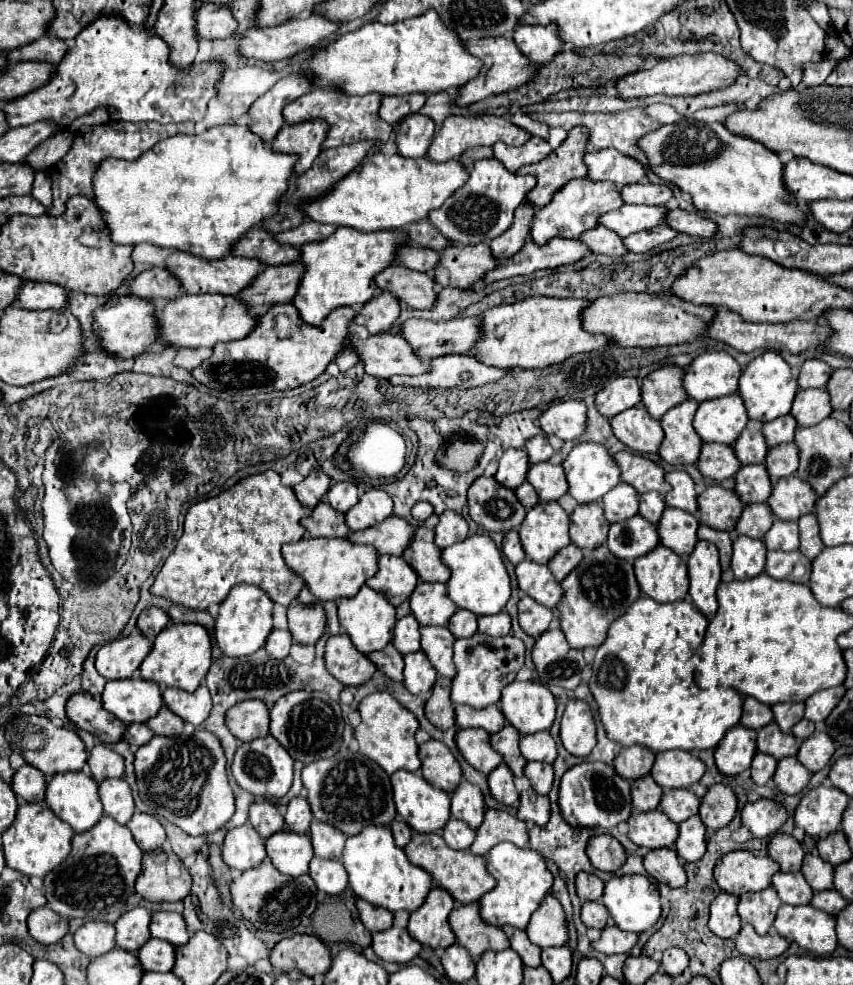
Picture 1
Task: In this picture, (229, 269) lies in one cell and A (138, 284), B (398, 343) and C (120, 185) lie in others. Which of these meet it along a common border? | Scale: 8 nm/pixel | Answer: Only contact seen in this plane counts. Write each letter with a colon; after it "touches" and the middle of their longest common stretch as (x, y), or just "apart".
A: touches (175, 276)
B: apart
C: touches (202, 256)

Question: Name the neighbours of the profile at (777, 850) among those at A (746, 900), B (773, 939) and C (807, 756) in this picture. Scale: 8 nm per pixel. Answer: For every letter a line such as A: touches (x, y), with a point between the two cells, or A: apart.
A: apart
B: apart
C: apart

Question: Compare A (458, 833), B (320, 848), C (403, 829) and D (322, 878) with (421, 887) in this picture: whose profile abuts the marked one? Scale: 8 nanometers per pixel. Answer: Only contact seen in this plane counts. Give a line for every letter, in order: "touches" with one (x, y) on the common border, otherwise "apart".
A: apart
B: touches (343, 848)
C: touches (394, 839)
D: touches (346, 873)

